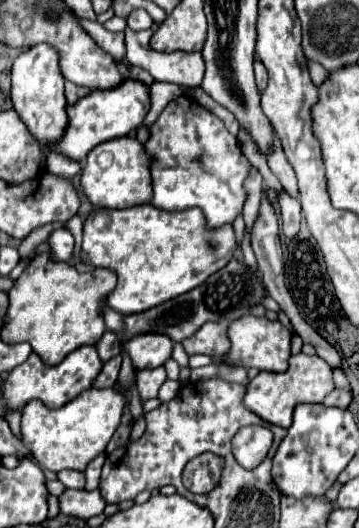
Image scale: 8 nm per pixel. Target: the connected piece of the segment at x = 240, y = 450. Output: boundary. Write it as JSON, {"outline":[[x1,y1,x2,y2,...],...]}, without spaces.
{"outline":[[245,427,233,437,233,455,243,467,255,467,261,463,271,447,273,433,265,427]]}

